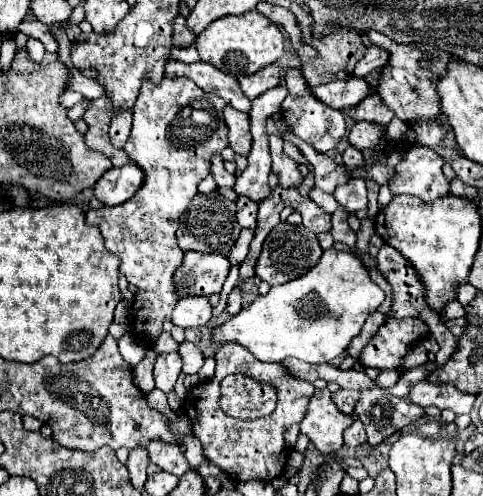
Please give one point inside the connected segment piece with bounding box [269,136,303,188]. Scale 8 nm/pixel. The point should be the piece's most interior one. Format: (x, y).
(287, 171)

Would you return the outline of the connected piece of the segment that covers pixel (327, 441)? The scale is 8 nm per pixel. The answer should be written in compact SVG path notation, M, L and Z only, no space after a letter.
M315 390L307 416L301 422L301 432L309 436L315 448L325 456L331 458L343 446L343 432L353 424L353 418L339 412L331 400L331 392Z

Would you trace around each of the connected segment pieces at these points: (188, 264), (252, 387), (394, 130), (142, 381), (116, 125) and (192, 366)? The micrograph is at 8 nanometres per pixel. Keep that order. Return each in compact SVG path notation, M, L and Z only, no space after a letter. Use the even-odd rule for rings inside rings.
M185 252L179 272L175 272L175 288L183 296L219 294L229 274L229 260L221 254Z
M231 374L221 382L221 408L233 418L255 420L275 410L277 390L269 382L259 382L243 374Z
M395 118L395 122L391 122L389 128L387 128L387 140L395 140L397 142L405 132L407 132L407 124L403 120Z
M143 358L141 364L133 366L133 380L135 380L135 386L141 390L141 392L151 392L155 388L155 382L153 382L153 364L155 364L155 358Z
M119 112L119 116L113 116L109 136L115 148L123 148L123 144L129 138L129 132L131 132L131 112Z
M185 340L179 346L179 354L183 358L183 374L195 374L203 366L203 354L195 344Z

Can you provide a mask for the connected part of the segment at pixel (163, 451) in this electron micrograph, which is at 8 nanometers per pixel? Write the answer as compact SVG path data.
M151 440L147 450L149 450L151 462L155 466L159 466L161 470L167 470L179 478L189 470L189 464L187 464L179 444L163 444L161 440Z

